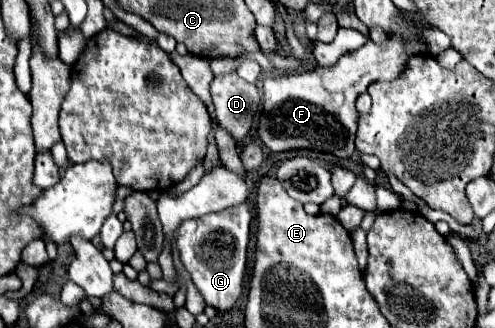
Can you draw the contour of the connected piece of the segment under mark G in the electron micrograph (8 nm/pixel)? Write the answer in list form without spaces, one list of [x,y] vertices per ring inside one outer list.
[[[240,203],[236,207],[228,207],[218,213],[210,213],[198,219],[188,219],[180,225],[180,233],[178,233],[180,259],[186,271],[190,273],[194,285],[202,293],[206,305],[212,305],[218,311],[228,311],[242,295],[250,221],[252,215],[248,205]]]

